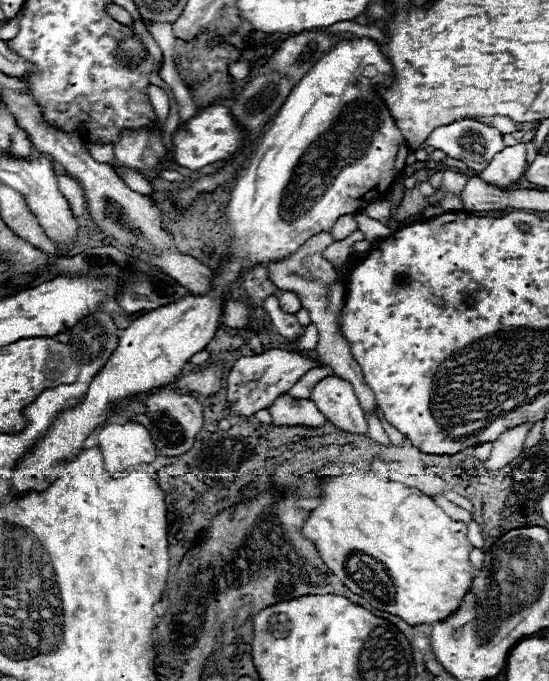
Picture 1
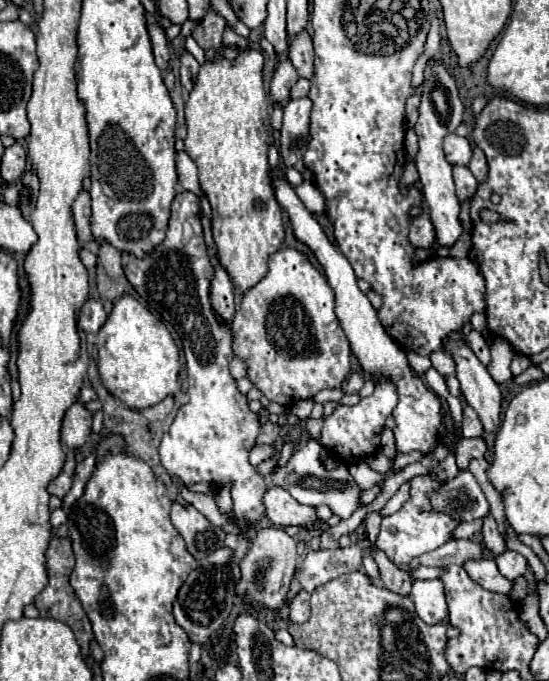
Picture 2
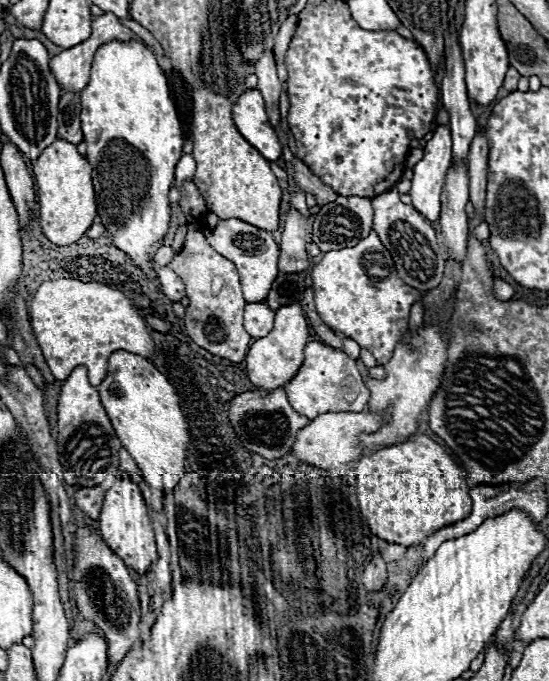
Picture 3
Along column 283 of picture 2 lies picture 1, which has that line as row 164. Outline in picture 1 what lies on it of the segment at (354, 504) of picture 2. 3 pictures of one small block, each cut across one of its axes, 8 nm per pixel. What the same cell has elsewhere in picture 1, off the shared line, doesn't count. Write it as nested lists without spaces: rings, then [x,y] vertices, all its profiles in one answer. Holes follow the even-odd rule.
[[[472,118],[436,128],[422,146],[426,144],[468,164],[468,168],[476,172],[482,172],[492,156],[506,148],[496,128]]]

